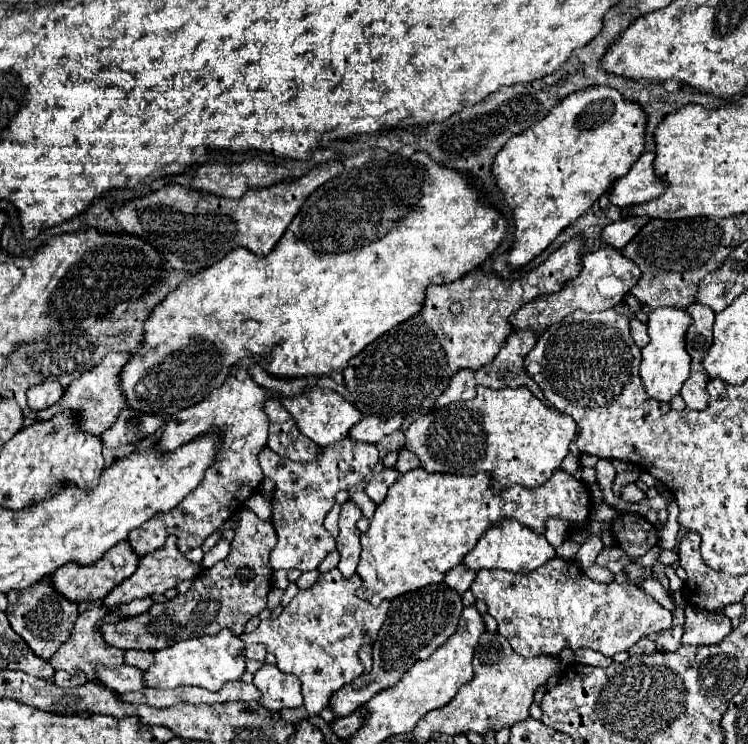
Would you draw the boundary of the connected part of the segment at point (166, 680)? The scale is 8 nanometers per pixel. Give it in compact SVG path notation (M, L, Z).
M223 628L215 636L201 636L183 640L179 644L173 644L171 648L153 652L153 666L145 670L143 680L147 688L179 688L179 686L199 686L207 688L211 692L217 692L225 682L239 680L245 672L245 656L243 656L245 644L239 636L231 634L227 628Z

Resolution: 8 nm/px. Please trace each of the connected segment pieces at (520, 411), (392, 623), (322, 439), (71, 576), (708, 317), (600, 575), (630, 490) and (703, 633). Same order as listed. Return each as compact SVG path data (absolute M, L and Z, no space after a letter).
M479 386L473 400L455 402L419 416L405 432L405 448L417 454L421 468L427 472L465 476L487 472L493 478L491 488L513 484L537 488L561 468L573 436L573 418L543 406L527 386L505 390Z
M431 584L395 598L391 602L385 626L381 628L373 646L371 672L363 672L359 678L347 684L347 688L341 688L339 692L335 692L335 696L331 696L333 712L337 716L347 716L367 700L371 700L377 692L395 686L417 660L429 658L455 632L461 610L463 602L459 592L445 584Z
M313 386L313 388L307 388L301 396L291 396L291 398L283 398L281 404L287 408L287 412L293 416L299 432L313 440L317 446L329 446L337 440L343 440L347 438L349 430L361 420L361 414L359 410L349 404L343 396L339 396L335 390L331 388L319 388L319 386Z
M127 540L119 542L115 548L111 548L109 552L103 554L103 560L83 568L83 566L77 566L77 564L65 564L63 568L55 570L51 574L51 584L53 588L67 596L67 600L75 602L75 604L81 604L81 602L93 602L93 600L103 600L115 586L119 586L125 578L129 578L139 566L139 556L131 550L131 546L127 544Z
M691 304L691 308L687 308L687 312L693 322L685 334L685 348L693 360L693 366L697 366L699 360L703 360L703 356L711 348L715 314L711 308L707 308L703 304Z
M591 566L585 570L585 574L595 580L595 582L611 582L613 580L613 574L609 568L601 568L601 566Z
M627 484L621 488L621 498L625 502L641 502L645 498L645 492L641 492L635 484Z
M687 604L683 628L683 646L711 646L719 644L731 632L731 620L725 614L703 612Z

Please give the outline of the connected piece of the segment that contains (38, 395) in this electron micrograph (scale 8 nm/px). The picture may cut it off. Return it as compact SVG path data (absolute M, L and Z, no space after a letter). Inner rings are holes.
M43 382L43 384L35 384L27 390L27 402L29 402L29 408L33 412L39 412L43 408L49 408L53 406L55 402L59 402L59 398L63 396L65 388L59 384L59 382Z

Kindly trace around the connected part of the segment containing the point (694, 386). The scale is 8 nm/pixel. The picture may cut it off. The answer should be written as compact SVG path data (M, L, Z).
M693 368L693 374L683 384L680 395L685 400L685 406L691 410L703 410L709 404L707 392L707 376L701 376L701 368Z

